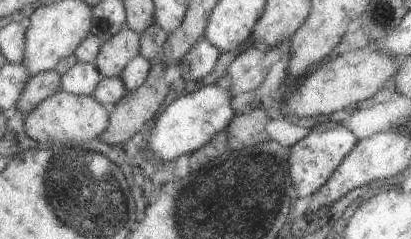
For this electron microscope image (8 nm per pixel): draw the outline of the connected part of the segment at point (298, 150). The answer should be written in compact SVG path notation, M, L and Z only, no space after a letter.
M320 121L309 129L308 134L290 146L286 160L290 184L296 197L316 192L330 178L334 169L354 144L357 138L341 124L332 121Z

